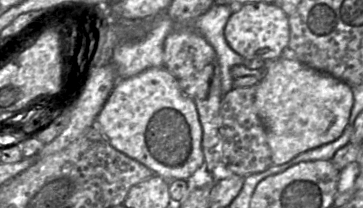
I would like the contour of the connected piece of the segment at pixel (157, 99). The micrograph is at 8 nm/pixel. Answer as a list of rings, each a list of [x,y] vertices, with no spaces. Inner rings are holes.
[[[164,66],[149,68],[133,77],[126,79],[118,79],[109,97],[104,103],[101,111],[96,118],[96,125],[101,130],[108,142],[118,151],[128,157],[140,162],[153,171],[155,175],[160,176],[166,181],[187,180],[198,168],[204,165],[205,158],[202,149],[203,130],[199,120],[198,110],[195,102],[187,96],[180,88],[180,85],[173,74],[171,74]]]

